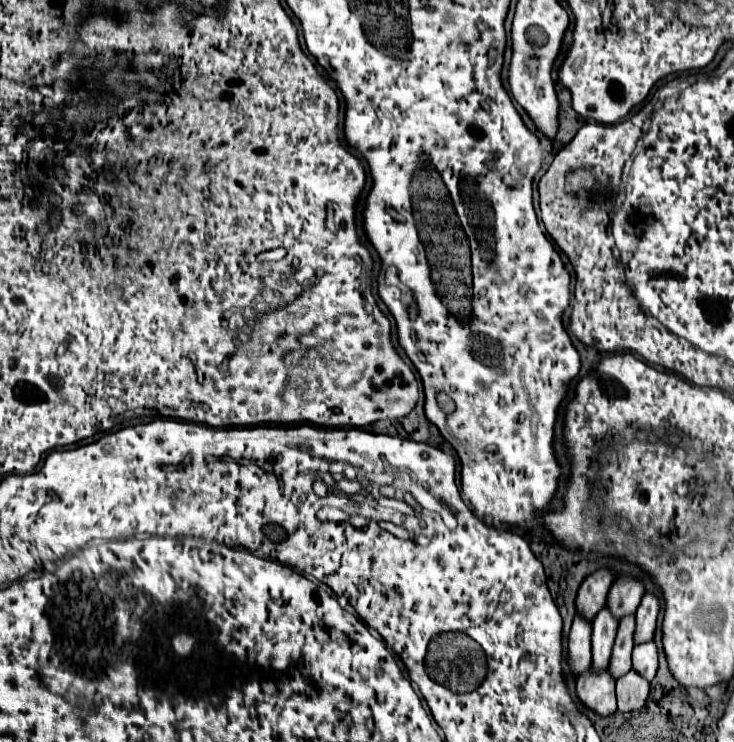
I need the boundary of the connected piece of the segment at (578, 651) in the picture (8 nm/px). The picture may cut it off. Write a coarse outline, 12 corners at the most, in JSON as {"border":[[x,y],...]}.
{"border":[[574,617],[568,635],[570,667],[576,675],[592,663],[592,621]]}

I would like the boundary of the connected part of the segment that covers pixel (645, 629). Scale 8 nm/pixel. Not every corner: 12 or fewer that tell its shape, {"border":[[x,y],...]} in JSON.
{"border":[[646,593],[636,611],[636,643],[652,639],[660,599]]}

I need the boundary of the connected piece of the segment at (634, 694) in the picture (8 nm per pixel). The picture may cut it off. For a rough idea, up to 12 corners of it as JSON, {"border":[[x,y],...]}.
{"border":[[630,669],[616,679],[618,711],[642,709],[648,681]]}

